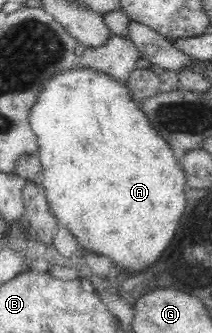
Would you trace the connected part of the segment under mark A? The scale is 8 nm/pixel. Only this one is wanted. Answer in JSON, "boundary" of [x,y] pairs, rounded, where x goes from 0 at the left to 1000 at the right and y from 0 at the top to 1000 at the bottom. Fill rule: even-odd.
{"boundary":[[[344,198],[335,210],[307,210],[288,222],[250,222],[250,234],[231,234],[231,246],[203,252],[203,270],[175,282],[175,300],[146,318],[132,360],[146,390],[175,405],[175,462],[193,498],[184,538],[222,592],[231,631],[245,649],[297,679],[311,679],[316,691],[363,718],[382,745],[382,766],[387,760],[434,757],[514,775],[533,793],[566,805],[575,829],[656,823],[656,817],[693,811],[703,799],[722,799],[741,787],[741,775],[778,757],[797,727],[816,721],[816,703],[844,679],[854,643],[877,625],[877,529],[825,477],[816,447],[792,435],[792,426],[759,414],[759,405],[741,402],[741,393],[708,378],[698,354],[660,324],[660,309],[627,306],[613,297],[594,246],[552,246],[509,222],[476,222],[392,198]]]}

